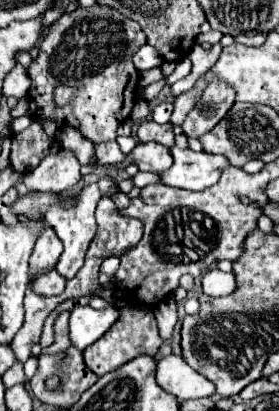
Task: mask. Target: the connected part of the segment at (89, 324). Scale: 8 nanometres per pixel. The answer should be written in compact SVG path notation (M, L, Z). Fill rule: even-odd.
M78 306L70 314L70 340L76 348L84 350L94 344L110 326L120 318L120 310L114 306L106 306L102 310L94 310L90 306Z

